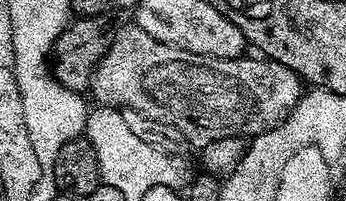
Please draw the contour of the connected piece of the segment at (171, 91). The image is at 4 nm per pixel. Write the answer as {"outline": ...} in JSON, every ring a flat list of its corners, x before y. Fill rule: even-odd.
{"outline":[[132,24,129,25,129,30,124,30,115,35,112,39,112,44,102,56,102,60,96,65,96,69,92,72,92,81,90,83,90,91,97,99,95,100,101,106,112,106,123,108,125,111,132,110,136,114,141,114,154,120,155,122,164,122,169,128,177,130,185,143,189,147,199,148,210,144,210,140,223,140,224,137,231,134,238,134,241,136,255,136,263,134,266,130,272,130,278,125,281,125,292,114,292,109,300,103,302,97,302,79,300,75,295,74,290,68,286,68,282,64,271,60,265,60,263,57,255,56,256,58,248,58,249,56,241,56,239,58,203,58,201,54,194,52,186,52,177,46,170,44,162,44,158,40,154,40,154,36,150,36,146,32,142,32,140,27]]}

